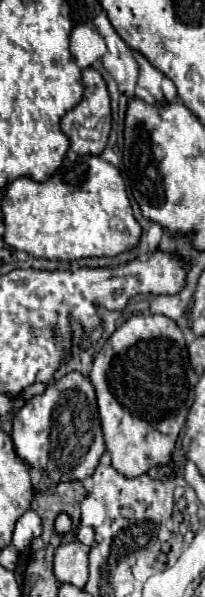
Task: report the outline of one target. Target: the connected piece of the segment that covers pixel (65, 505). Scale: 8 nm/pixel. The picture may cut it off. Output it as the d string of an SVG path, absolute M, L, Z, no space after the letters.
M60 482L52 490L38 492L32 500L32 510L36 510L46 522L60 512L80 516L80 500L84 500L84 496L86 488L80 482Z

